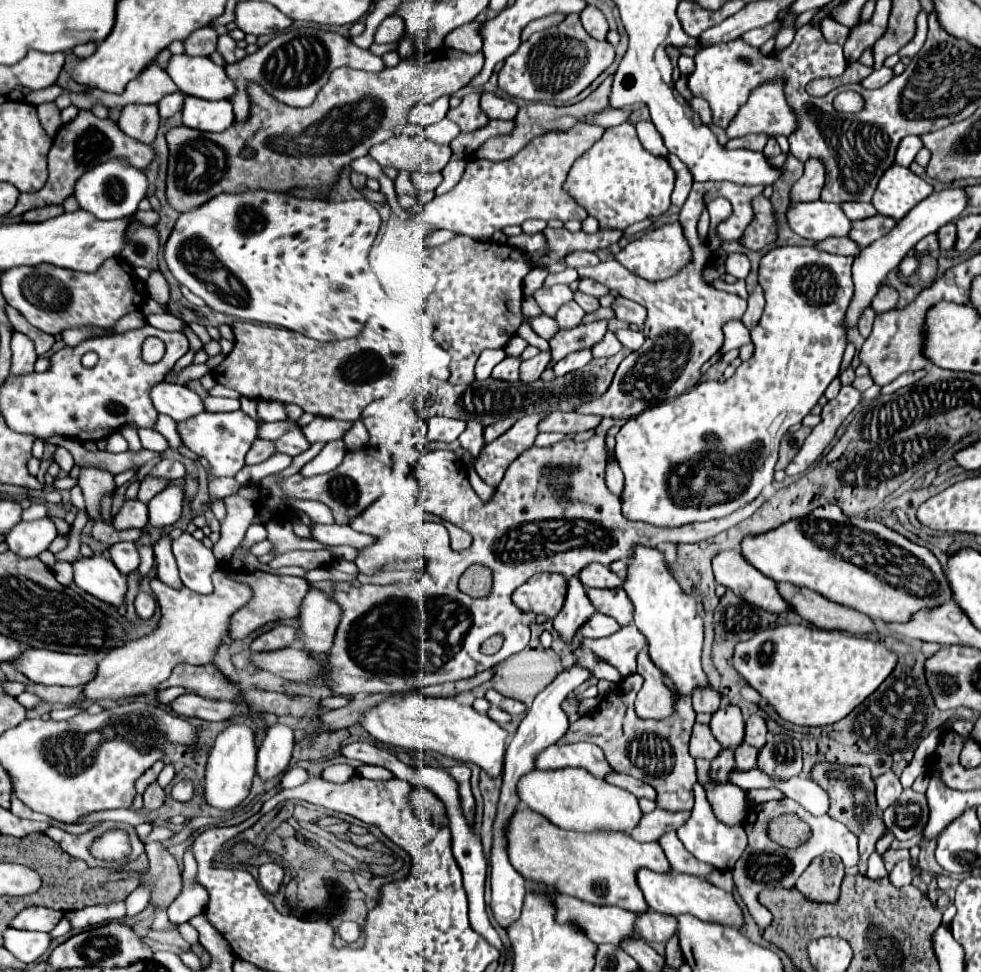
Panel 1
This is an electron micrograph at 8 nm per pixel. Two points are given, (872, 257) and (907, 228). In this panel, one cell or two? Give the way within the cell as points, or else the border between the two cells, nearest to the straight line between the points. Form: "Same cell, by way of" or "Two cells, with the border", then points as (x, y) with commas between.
Same cell, by way of (890, 243)

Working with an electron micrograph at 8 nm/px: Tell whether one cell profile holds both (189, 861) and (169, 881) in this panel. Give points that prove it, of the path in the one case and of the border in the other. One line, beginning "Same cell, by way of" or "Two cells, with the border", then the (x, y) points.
Two cells, with the border (167, 909), (171, 905), (171, 902), (174, 901), (174, 899), (176, 899), (176, 897), (180, 894), (180, 891), (182, 890), (181, 872)

